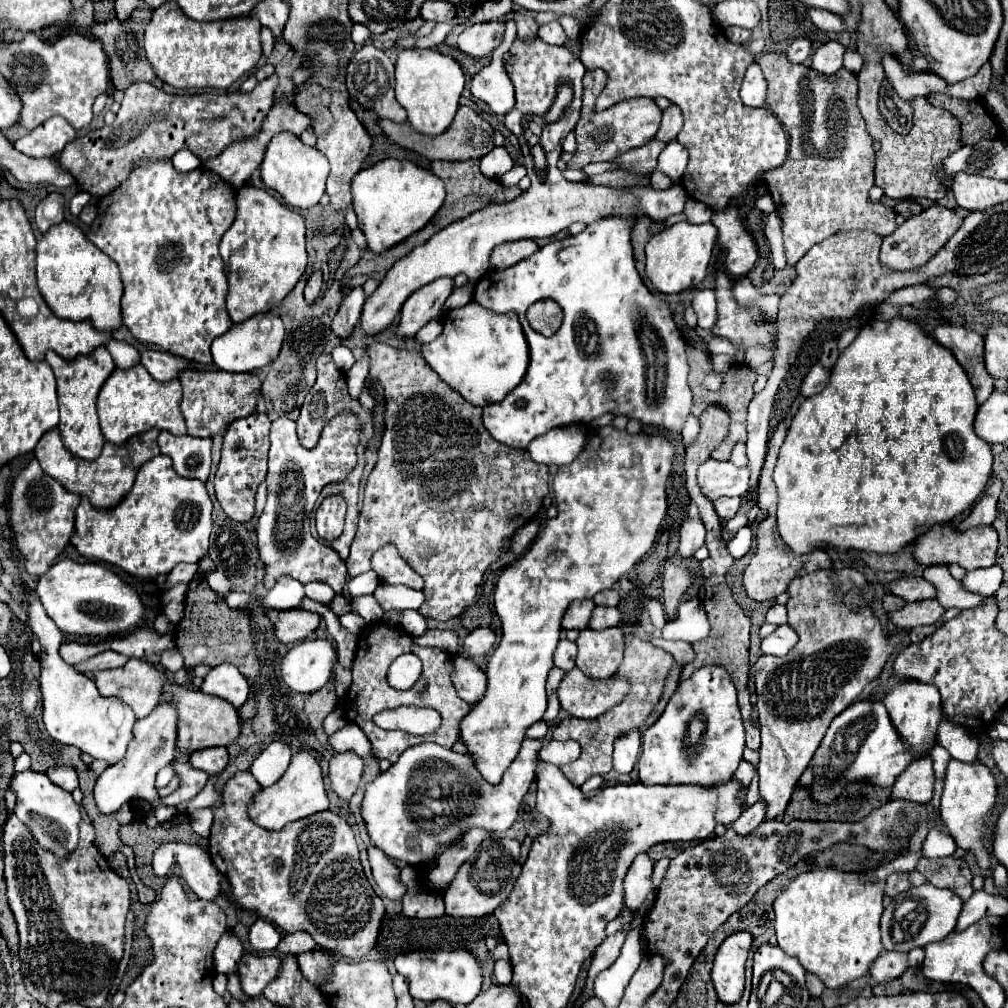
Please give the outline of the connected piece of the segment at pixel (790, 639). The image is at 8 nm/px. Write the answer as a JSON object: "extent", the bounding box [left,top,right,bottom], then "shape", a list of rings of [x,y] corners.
{"extent":[761,624,797,656],"shape":[[[783,624],[777,626],[777,630],[761,642],[761,650],[763,654],[771,654],[771,656],[787,656],[795,644],[797,644],[795,630],[789,624]]]}

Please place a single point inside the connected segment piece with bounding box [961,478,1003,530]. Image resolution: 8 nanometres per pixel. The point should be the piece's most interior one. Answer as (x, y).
(983, 512)

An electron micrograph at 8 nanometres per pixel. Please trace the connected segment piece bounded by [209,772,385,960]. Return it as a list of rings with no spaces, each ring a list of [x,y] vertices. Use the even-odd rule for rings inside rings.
[[[237,772],[221,790],[221,804],[219,806],[213,806],[213,826],[211,826],[211,836],[209,836],[209,854],[211,854],[211,860],[213,864],[217,866],[217,870],[229,880],[231,884],[231,890],[227,894],[227,898],[235,904],[239,904],[243,910],[249,910],[249,912],[255,912],[259,918],[275,924],[283,934],[291,934],[291,932],[309,932],[313,936],[313,940],[317,942],[319,948],[323,950],[329,950],[329,952],[337,952],[345,958],[351,958],[351,960],[361,960],[365,954],[369,954],[369,950],[375,948],[375,942],[377,942],[377,936],[381,932],[381,924],[383,924],[383,918],[385,918],[385,906],[383,906],[383,900],[373,892],[371,884],[367,882],[365,874],[363,874],[363,866],[359,862],[359,848],[357,848],[357,842],[355,842],[355,832],[353,828],[335,812],[331,810],[325,810],[323,814],[313,814],[311,818],[303,818],[303,820],[297,820],[297,822],[291,822],[287,824],[283,830],[265,830],[261,826],[257,826],[253,820],[249,820],[249,800],[253,800],[253,796],[261,790],[259,782],[251,776],[251,772]]]

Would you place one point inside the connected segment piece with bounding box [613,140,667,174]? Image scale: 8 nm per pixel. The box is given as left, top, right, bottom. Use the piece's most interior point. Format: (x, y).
(643, 159)

